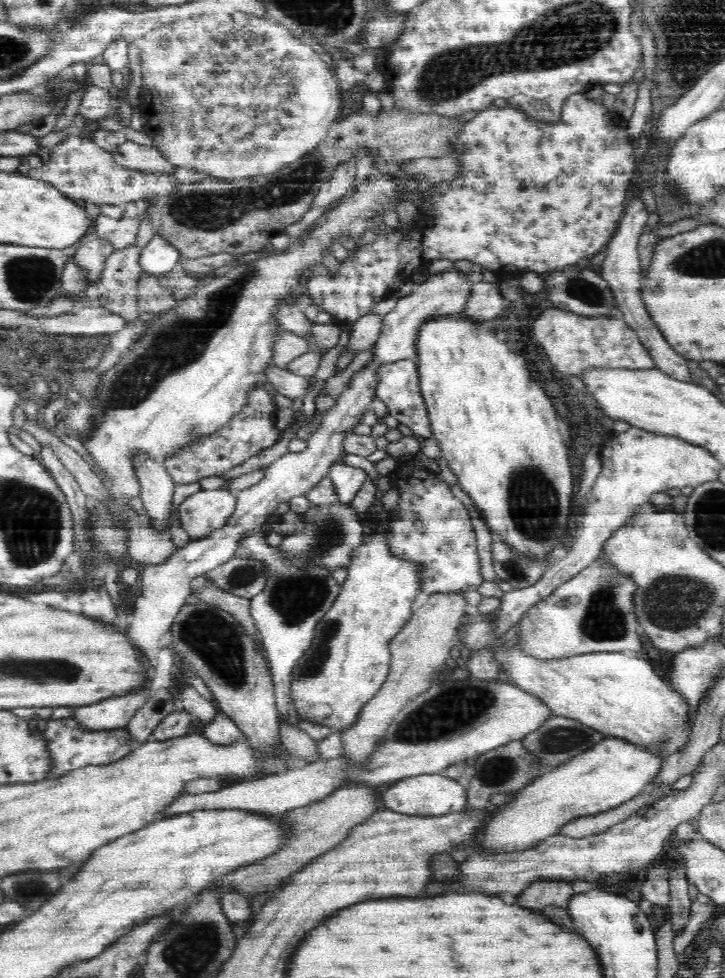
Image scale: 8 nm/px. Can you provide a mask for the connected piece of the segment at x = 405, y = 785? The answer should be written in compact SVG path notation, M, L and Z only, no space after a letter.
M440 773L420 774L402 778L380 794L380 804L394 812L422 817L442 816L459 813L466 808L466 789L456 783L454 779L443 777Z

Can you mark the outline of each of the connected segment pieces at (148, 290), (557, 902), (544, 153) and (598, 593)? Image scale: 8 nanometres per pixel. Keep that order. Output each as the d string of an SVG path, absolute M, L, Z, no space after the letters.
M142 271L137 290L137 306L140 310L154 312L154 314L164 313L175 307L179 298L173 296L168 289L158 283L157 275Z
M540 878L538 882L532 882L526 890L520 893L518 906L526 906L526 908L557 906L567 909L573 894L571 883L564 879Z
M583 93L571 94L566 98L562 104L561 114L558 123L541 122L526 114L522 111L515 109L512 105L507 107L502 106L488 106L478 110L479 114L470 119L469 122L463 127L463 130L459 132L455 138L451 140L451 146L448 148L449 156L457 158L460 163L460 170L462 170L462 178L460 180L443 181L446 184L438 186L434 190L434 194L430 196L428 202L428 212L432 210L432 216L428 216L428 222L426 222L426 228L418 226L408 240L402 240L402 234L400 230L394 230L386 226L386 232L380 232L378 234L378 240L370 246L364 246L364 248L358 248L358 254L354 258L348 258L342 266L340 266L340 272L336 273L336 276L330 276L328 272L326 274L316 274L308 280L306 288L308 288L308 294L312 298L312 302L316 306L324 309L328 314L332 315L332 318L340 318L340 320L346 320L350 326L356 322L361 316L367 315L370 308L384 300L384 296L388 294L388 288L396 281L406 282L409 280L410 272L418 266L418 258L424 258L424 260L456 260L456 261L470 261L475 265L483 266L490 271L496 271L504 268L517 268L522 271L532 271L536 274L550 274L554 270L565 270L566 266L576 265L580 260L592 258L598 254L601 250L607 247L607 244L611 241L614 233L617 232L620 221L625 213L625 206L630 200L630 188L632 181L636 176L636 157L632 143L628 142L627 126L624 121L618 116L610 114L606 107L600 103L600 100L594 102L593 99L586 98Z
M604 555L567 579L551 594L532 606L520 619L518 649L540 661L558 660L577 654L634 650L643 642L642 627L634 617L637 586L630 575L622 574Z

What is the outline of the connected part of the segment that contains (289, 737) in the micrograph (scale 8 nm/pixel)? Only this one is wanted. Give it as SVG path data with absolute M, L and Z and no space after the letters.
M278 717L279 729L281 732L281 745L288 749L290 753L298 755L298 758L306 762L316 762L319 760L316 741L314 741L300 727L292 725L286 721L282 721L282 717Z

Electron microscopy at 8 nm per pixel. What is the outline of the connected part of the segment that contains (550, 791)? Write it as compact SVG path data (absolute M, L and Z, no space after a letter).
M606 737L603 742L596 744L591 750L584 751L583 754L570 758L568 762L543 771L528 786L518 790L510 804L496 808L496 812L492 814L492 820L489 820L489 814L486 816L484 850L490 850L490 852L520 852L535 847L540 840L555 835L561 826L564 826L570 820L574 820L574 818L594 816L627 800L632 800L648 789L652 778L656 778L658 772L662 770L665 758L658 755L652 754L651 750L643 749L643 746L624 742L623 738Z

